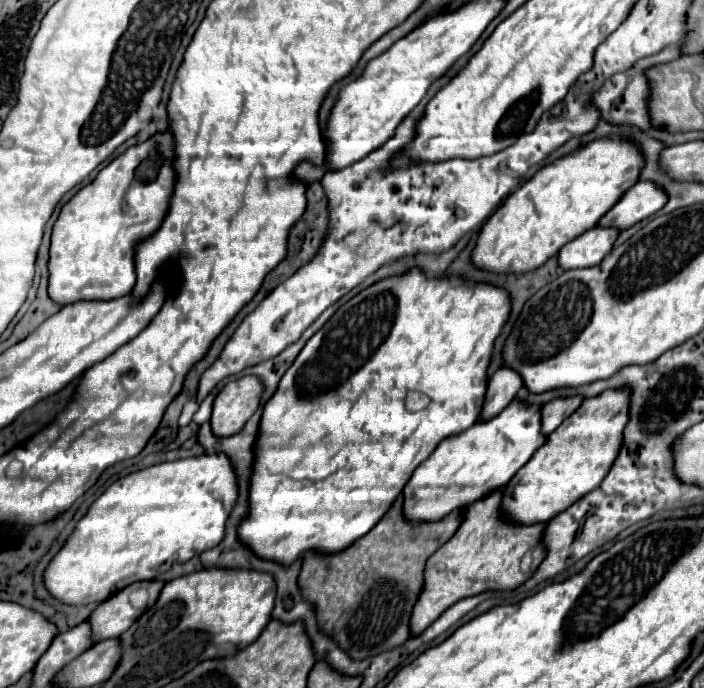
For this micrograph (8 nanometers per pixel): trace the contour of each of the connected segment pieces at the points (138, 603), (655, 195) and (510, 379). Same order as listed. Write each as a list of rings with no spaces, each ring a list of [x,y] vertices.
[[[158,579],[136,581],[96,607],[88,617],[94,633],[94,643],[110,637],[120,637],[124,631],[128,631],[130,625],[156,603],[162,589],[164,581]]]
[[[638,181],[628,189],[622,199],[600,219],[598,225],[614,225],[618,229],[628,229],[642,219],[648,219],[660,211],[668,201],[668,193],[654,181]]]
[[[500,367],[488,383],[488,397],[484,403],[484,419],[492,419],[492,415],[500,413],[514,397],[516,393],[524,387],[524,379],[520,377],[520,373],[516,373],[510,367]]]

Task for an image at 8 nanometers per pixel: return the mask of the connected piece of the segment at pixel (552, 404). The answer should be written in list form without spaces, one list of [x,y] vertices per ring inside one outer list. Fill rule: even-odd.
[[[572,395],[572,397],[556,397],[552,401],[548,401],[544,407],[542,407],[542,421],[544,421],[544,433],[552,433],[560,427],[560,423],[572,415],[580,403],[584,401],[582,395]]]

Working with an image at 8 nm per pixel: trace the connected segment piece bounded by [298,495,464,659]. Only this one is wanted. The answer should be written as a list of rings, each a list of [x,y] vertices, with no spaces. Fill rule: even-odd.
[[[398,495],[388,513],[350,547],[338,553],[310,551],[302,561],[298,581],[304,597],[316,605],[322,629],[354,659],[384,653],[392,645],[404,645],[412,635],[410,617],[424,587],[426,561],[456,533],[464,519],[464,511],[456,509],[440,521],[412,525],[402,505],[404,497]]]

